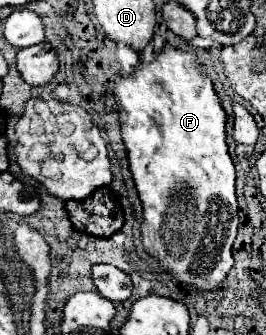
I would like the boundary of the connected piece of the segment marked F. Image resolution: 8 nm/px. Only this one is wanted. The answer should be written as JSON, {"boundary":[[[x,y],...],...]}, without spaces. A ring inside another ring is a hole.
{"boundary":[[[163,49],[153,63],[143,63],[131,77],[117,77],[115,101],[121,121],[121,139],[127,149],[129,171],[143,205],[141,243],[179,283],[211,291],[221,285],[233,267],[233,241],[239,215],[235,199],[235,167],[225,143],[227,115],[211,79],[197,63],[195,53]]]}

